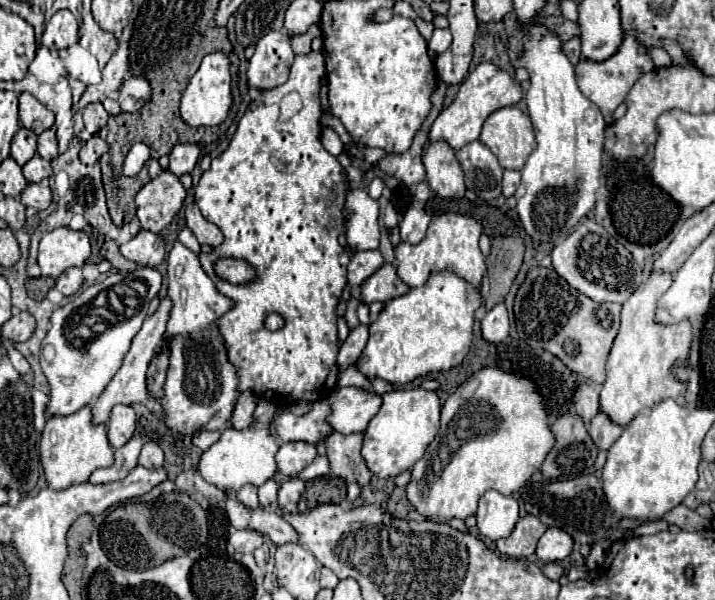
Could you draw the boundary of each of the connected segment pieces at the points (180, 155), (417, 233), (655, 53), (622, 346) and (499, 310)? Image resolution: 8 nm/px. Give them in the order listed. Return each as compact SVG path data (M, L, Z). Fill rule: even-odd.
M189 143L175 145L169 155L169 171L177 177L191 173L199 161L199 155L201 155L201 151L197 145L189 145Z
M407 209L407 213L403 215L401 223L399 223L399 233L401 233L401 241L417 245L421 243L421 239L425 237L427 225L429 225L429 215L423 209Z
M649 47L649 52L651 53L655 67L662 68L672 65L670 56L662 48Z
M653 273L621 309L621 327L607 359L607 379L599 395L599 409L621 427L625 427L643 407L653 407L659 401L673 399L685 405L685 385L671 375L671 365L675 359L689 357L693 327L689 321L667 327L653 321L657 299L667 291L671 279L673 275L669 273Z
M503 303L495 305L485 315L485 319L481 321L481 329L483 329L483 339L487 339L489 343L501 343L509 337L508 311Z

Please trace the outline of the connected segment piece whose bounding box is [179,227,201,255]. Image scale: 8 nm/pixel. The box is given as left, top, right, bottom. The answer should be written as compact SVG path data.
M185 227L181 233L179 233L179 241L187 247L187 249L191 249L193 253L201 253L201 247L199 247L199 243L197 243L197 239L195 239L195 235Z

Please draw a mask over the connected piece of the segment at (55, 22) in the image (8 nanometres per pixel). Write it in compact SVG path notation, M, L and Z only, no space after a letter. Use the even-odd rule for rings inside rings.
M61 9L47 23L41 37L41 45L47 49L67 49L73 43L77 43L77 39L79 39L77 19L69 9Z

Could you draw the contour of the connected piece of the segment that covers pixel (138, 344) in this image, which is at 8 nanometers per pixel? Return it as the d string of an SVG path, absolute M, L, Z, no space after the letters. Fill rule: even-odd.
M165 297L165 299L161 299L161 305L159 305L159 309L155 311L155 315L151 315L149 319L145 319L143 327L141 327L139 333L133 337L131 349L129 349L129 353L125 355L121 369L115 373L115 377L109 381L109 385L105 387L105 391L99 395L97 403L93 405L93 421L95 421L95 423L105 423L105 421L109 419L109 413L111 413L113 405L117 405L117 403L127 403L127 401L143 403L143 405L147 405L159 419L163 417L161 405L147 395L147 387L143 387L143 379L145 379L145 375L147 375L147 367L149 367L149 363L151 363L157 347L159 347L161 341L163 341L163 333L165 333L165 325L167 325L167 319L169 319L169 311L171 311L171 301L169 301L169 297Z

